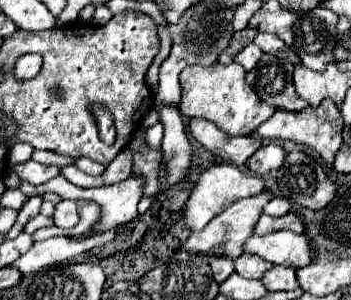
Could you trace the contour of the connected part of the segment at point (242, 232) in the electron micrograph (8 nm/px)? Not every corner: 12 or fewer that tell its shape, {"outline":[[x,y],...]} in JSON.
{"outline":[[269,190],[239,200],[185,242],[187,252],[225,246],[243,254]]}

